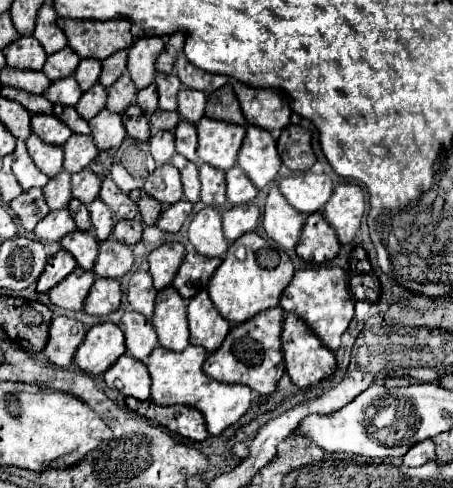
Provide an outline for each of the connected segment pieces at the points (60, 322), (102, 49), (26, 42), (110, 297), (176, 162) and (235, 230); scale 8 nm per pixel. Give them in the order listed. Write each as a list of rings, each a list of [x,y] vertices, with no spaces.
[[[56,317],[50,323],[50,339],[44,347],[44,355],[58,367],[70,367],[76,349],[84,341],[86,329],[80,321],[70,317]]]
[[[68,17],[56,19],[58,27],[68,37],[68,47],[72,47],[82,59],[106,59],[120,49],[130,49],[134,37],[130,33],[130,23],[126,19],[116,21],[76,21]]]
[[[20,35],[8,47],[2,49],[6,55],[6,65],[16,69],[42,69],[46,61],[44,47],[32,35]]]
[[[98,277],[84,301],[84,311],[88,315],[110,315],[120,309],[120,283],[116,279]]]
[[[174,155],[170,159],[170,163],[174,167],[178,167],[180,175],[182,175],[182,185],[184,185],[184,197],[190,201],[190,203],[196,203],[200,199],[200,177],[198,177],[198,167],[184,159],[182,155]]]
[[[254,203],[238,205],[238,207],[232,207],[232,209],[224,211],[222,225],[224,225],[226,239],[232,243],[240,235],[254,231],[256,225],[258,225],[258,215],[260,215],[260,211],[258,211],[258,207]]]

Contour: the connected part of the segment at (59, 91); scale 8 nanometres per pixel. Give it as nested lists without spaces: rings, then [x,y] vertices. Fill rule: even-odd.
[[[74,77],[52,81],[50,87],[44,91],[44,97],[50,103],[60,103],[60,105],[70,105],[70,107],[74,107],[78,103],[80,95],[82,95],[82,91]]]

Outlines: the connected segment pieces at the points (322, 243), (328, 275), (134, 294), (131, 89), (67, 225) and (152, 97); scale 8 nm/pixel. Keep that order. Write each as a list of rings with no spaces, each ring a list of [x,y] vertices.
[[[312,213],[306,219],[300,241],[296,245],[298,257],[304,259],[306,263],[320,265],[332,261],[338,255],[338,251],[340,251],[340,243],[330,223],[326,223],[326,219],[320,213]]]
[[[316,267],[296,271],[290,285],[282,293],[280,307],[286,313],[294,313],[306,321],[306,325],[320,337],[320,341],[336,351],[340,347],[340,337],[348,329],[354,317],[354,299],[348,289],[348,277],[340,267]]]
[[[136,271],[130,277],[128,285],[128,303],[134,311],[142,313],[146,319],[152,317],[154,313],[154,299],[156,299],[156,289],[152,285],[152,277],[146,271]]]
[[[128,73],[120,75],[120,79],[108,89],[108,99],[106,99],[106,109],[114,113],[126,111],[126,107],[136,103],[136,87],[130,79]]]
[[[58,209],[58,211],[50,211],[34,229],[34,235],[42,241],[60,241],[64,235],[68,235],[70,231],[76,231],[76,223],[70,215],[70,211]]]
[[[154,83],[148,85],[146,89],[138,91],[138,105],[148,115],[152,115],[158,109],[158,93],[156,93],[156,85]]]

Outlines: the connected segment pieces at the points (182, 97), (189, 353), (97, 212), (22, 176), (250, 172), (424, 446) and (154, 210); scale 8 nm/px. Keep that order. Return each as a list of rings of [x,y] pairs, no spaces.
[[[182,89],[178,93],[178,113],[182,119],[190,123],[198,123],[204,117],[206,109],[206,95],[194,89]]]
[[[188,345],[184,351],[168,351],[164,347],[156,347],[150,357],[146,357],[146,367],[152,377],[152,395],[150,399],[158,405],[188,405],[202,411],[206,419],[206,429],[210,435],[220,435],[226,427],[234,425],[250,407],[250,387],[244,385],[226,385],[210,379],[202,371],[204,349],[196,345]]]
[[[94,199],[88,205],[90,211],[90,219],[92,219],[92,231],[94,235],[104,241],[110,237],[112,227],[114,227],[114,213],[110,211],[110,207],[106,207],[106,203],[102,203],[100,199]]]
[[[16,139],[16,149],[14,149],[14,175],[18,179],[18,183],[22,185],[24,191],[32,189],[32,187],[44,187],[44,183],[48,181],[48,175],[42,175],[42,171],[38,171],[38,167],[34,165],[34,161],[30,159],[28,151],[26,151],[26,141],[24,139]]]
[[[248,125],[242,151],[238,153],[238,167],[242,167],[250,181],[262,189],[276,177],[280,165],[282,161],[276,153],[276,141],[272,133]]]
[[[424,439],[416,443],[414,447],[410,447],[410,451],[404,455],[404,463],[408,467],[420,467],[428,461],[432,461],[436,457],[436,445],[432,439]]]
[[[138,189],[138,191],[132,191],[130,197],[138,203],[142,221],[144,221],[146,225],[156,225],[158,215],[160,215],[160,211],[162,211],[162,205],[160,205],[156,199],[152,199],[150,195],[146,195],[144,191],[140,191],[140,189]]]

